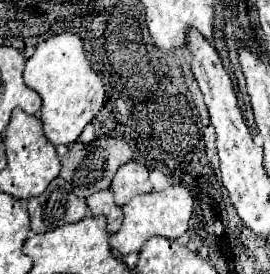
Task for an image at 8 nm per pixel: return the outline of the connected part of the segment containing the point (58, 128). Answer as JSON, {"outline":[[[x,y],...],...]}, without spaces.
{"outline":[[[63,32],[37,44],[33,56],[27,60],[23,80],[43,98],[41,120],[43,132],[51,144],[73,144],[83,128],[99,114],[107,102],[107,92],[101,74],[89,60],[85,40],[73,32]]]}

